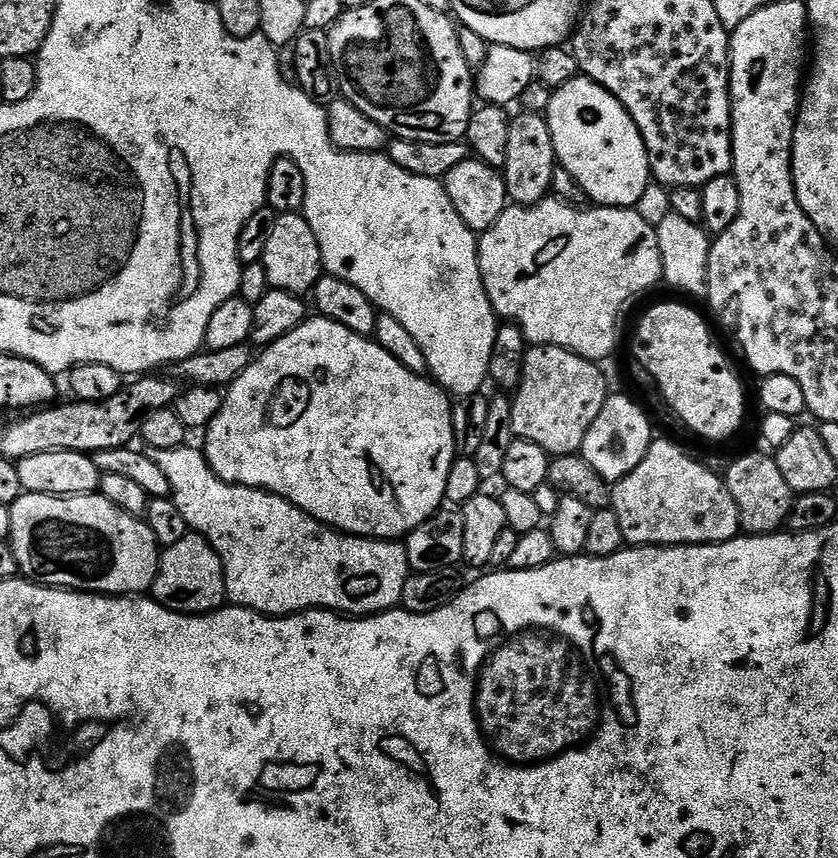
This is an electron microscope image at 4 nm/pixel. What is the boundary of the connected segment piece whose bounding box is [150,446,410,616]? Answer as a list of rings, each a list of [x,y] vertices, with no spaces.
[[[199,447],[151,450],[151,458],[170,478],[170,499],[182,510],[189,529],[206,538],[224,563],[227,599],[233,605],[261,612],[263,616],[290,616],[309,610],[335,610],[340,614],[375,614],[395,609],[402,598],[402,586],[410,575],[403,543],[349,536],[315,520],[286,498],[260,488],[228,484],[209,466]]]

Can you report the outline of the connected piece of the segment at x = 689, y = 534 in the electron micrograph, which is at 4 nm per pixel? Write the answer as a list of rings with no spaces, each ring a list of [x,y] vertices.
[[[653,439],[651,446],[648,447],[646,458],[642,458],[642,462],[638,462],[638,466],[630,475],[621,480],[615,481],[612,488],[612,503],[610,505],[613,512],[616,513],[619,525],[622,526],[622,534],[624,535],[624,543],[628,546],[667,546],[670,544],[721,544],[727,540],[733,540],[734,537],[741,535],[740,515],[738,514],[738,506],[734,502],[734,498],[728,492],[728,485],[723,479],[720,480],[707,468],[704,464],[699,464],[692,456],[687,456],[682,449],[676,444],[671,444],[668,440]]]

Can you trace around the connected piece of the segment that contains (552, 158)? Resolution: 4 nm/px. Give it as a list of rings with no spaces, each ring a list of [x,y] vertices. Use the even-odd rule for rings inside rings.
[[[520,110],[517,113],[512,116],[510,122],[510,139],[502,175],[506,182],[509,201],[516,206],[527,206],[537,204],[552,192],[552,179],[558,161],[547,119],[538,112]]]

